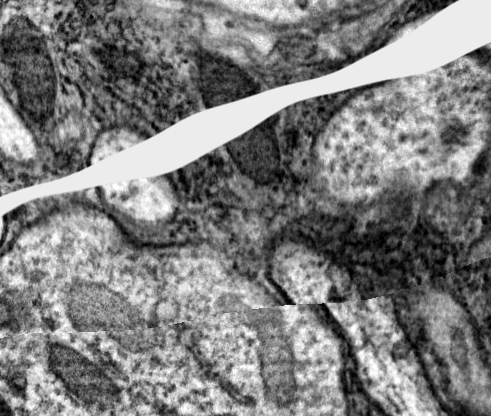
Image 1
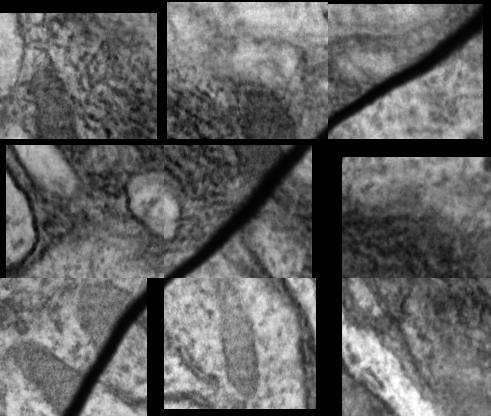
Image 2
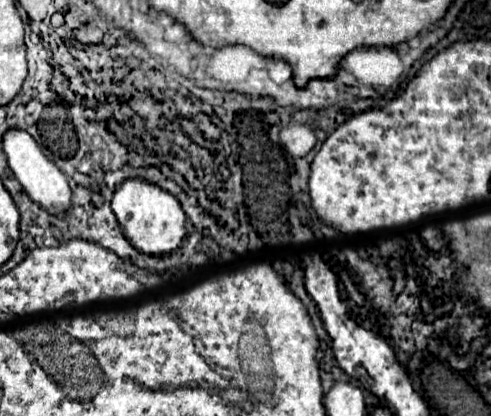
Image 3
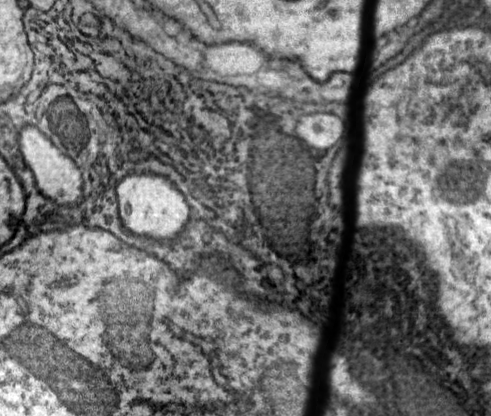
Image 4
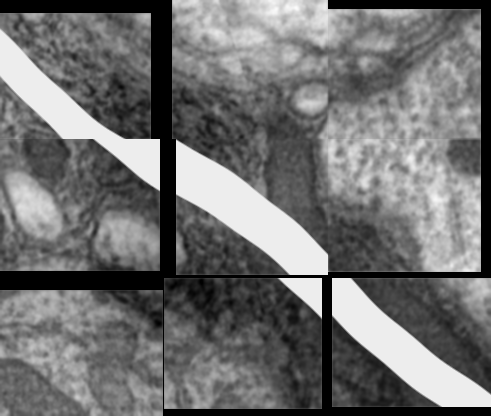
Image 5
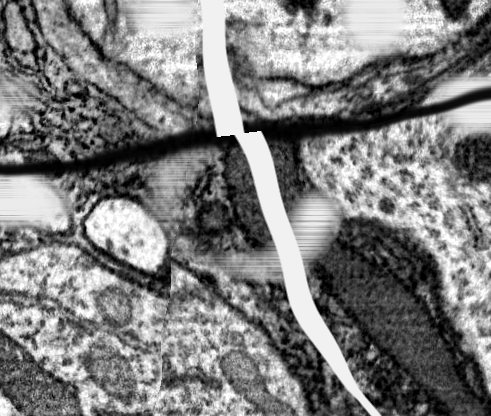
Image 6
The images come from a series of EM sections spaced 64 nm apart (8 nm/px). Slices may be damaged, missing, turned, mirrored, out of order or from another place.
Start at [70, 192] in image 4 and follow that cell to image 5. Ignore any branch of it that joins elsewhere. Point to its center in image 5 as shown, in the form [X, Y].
[36, 210]

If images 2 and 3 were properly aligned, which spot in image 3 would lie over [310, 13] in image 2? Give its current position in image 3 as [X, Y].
[304, 20]

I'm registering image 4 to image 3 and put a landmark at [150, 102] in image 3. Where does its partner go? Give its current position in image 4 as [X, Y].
[154, 87]

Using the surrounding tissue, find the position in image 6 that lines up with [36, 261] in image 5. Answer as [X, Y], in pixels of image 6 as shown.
[31, 240]

